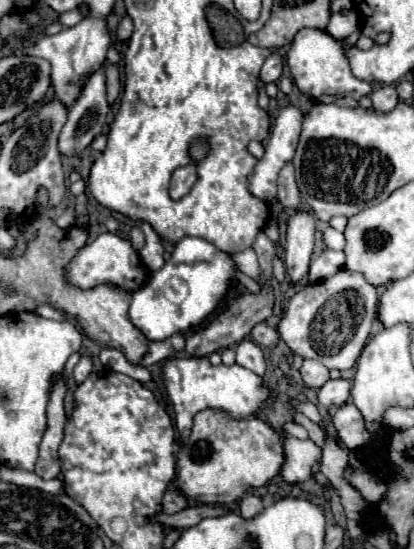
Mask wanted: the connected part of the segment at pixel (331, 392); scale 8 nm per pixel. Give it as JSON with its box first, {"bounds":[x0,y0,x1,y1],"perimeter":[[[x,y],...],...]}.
{"bounds":[318,378,352,406],"perimeter":[[[346,378],[328,380],[318,390],[318,400],[322,406],[342,406],[350,402],[350,388],[352,388],[352,380],[346,380]]]}

